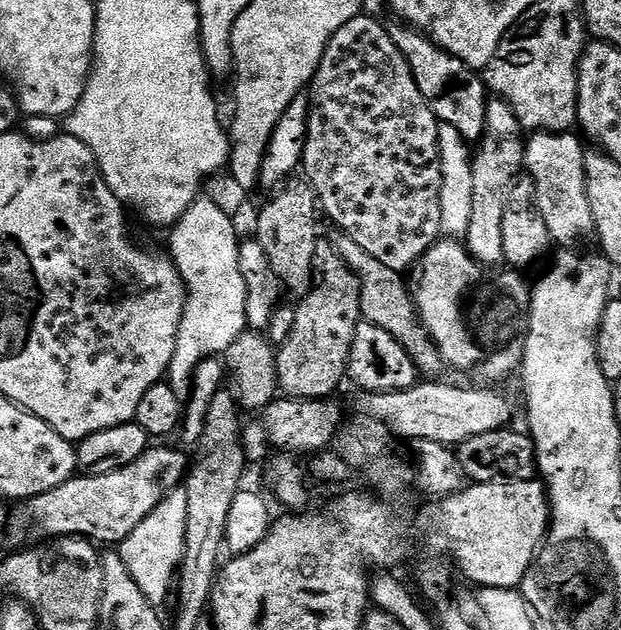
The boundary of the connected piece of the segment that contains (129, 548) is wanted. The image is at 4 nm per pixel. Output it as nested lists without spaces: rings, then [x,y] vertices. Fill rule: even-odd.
[[[176,488],[164,496],[161,504],[157,504],[157,508],[153,508],[153,512],[149,512],[149,516],[145,516],[145,520],[137,524],[137,528],[133,528],[126,540],[118,543],[117,553],[121,556],[125,568],[129,568],[137,588],[141,588],[145,600],[149,600],[151,606],[159,608],[167,598],[167,589],[170,586],[172,589],[176,581],[177,567],[183,560],[184,548],[185,492]]]

